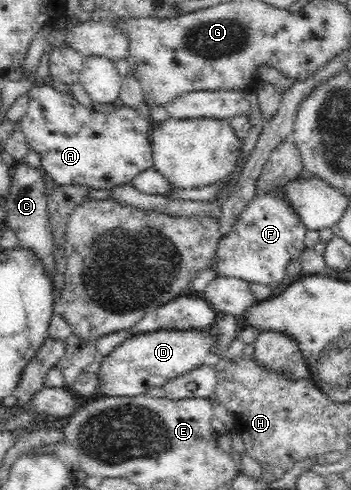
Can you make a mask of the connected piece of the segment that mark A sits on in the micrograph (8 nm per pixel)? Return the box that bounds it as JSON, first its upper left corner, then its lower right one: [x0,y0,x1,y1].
[19,83,154,189]

